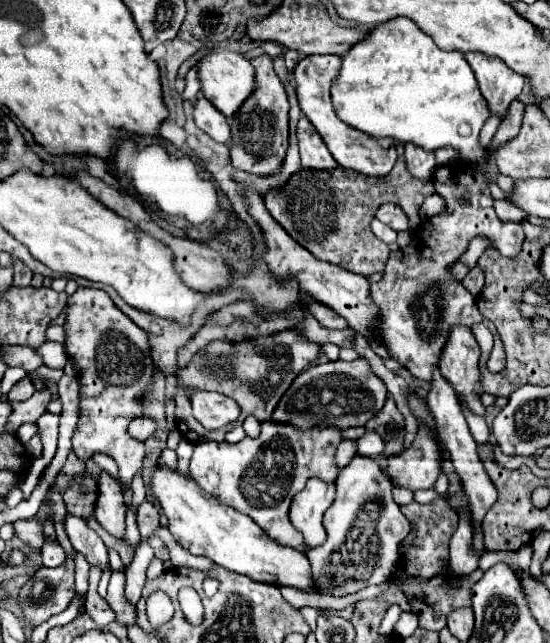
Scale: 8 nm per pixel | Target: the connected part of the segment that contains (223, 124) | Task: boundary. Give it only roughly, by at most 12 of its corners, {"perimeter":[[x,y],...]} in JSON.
{"perimeter":[[207,98],[195,104],[195,124],[215,142],[231,140],[231,128]]}

